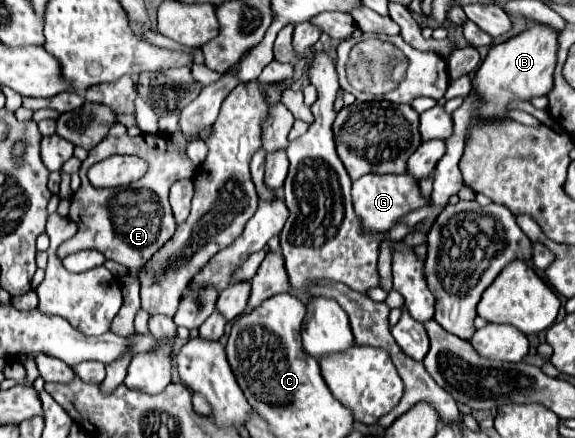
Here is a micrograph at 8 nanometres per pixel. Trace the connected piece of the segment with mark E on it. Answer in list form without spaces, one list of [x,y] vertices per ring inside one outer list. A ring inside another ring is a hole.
[[[114,123],[114,127],[108,131],[108,135],[88,151],[88,157],[84,159],[80,167],[80,189],[72,195],[70,205],[70,219],[78,225],[78,233],[60,245],[58,257],[64,259],[70,253],[82,251],[82,249],[96,249],[106,259],[112,259],[120,265],[124,265],[132,277],[138,275],[138,269],[150,261],[150,255],[154,255],[176,231],[172,209],[168,203],[168,189],[170,183],[176,179],[192,177],[194,169],[190,159],[182,159],[178,155],[178,149],[172,145],[172,141],[166,135],[138,135],[130,137],[126,133],[126,127],[122,123]],[[112,155],[136,155],[148,163],[148,173],[126,185],[126,187],[110,187],[110,189],[98,189],[94,187],[86,171],[96,163],[104,161]]]

